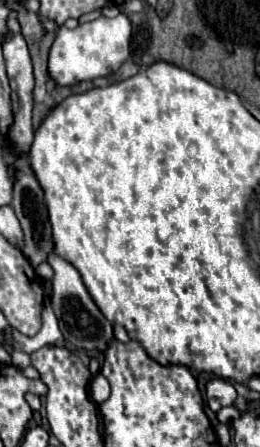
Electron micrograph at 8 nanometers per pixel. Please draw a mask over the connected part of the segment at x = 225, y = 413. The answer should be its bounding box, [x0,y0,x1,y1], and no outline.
[216,407,244,425]

